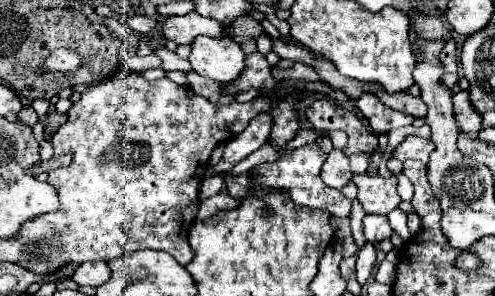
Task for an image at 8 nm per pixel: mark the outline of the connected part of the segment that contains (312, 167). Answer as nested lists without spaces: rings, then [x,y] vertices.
[[[314,144],[310,146],[302,146],[286,156],[282,156],[278,162],[263,163],[254,167],[254,179],[260,186],[268,186],[268,188],[276,188],[276,190],[284,190],[288,192],[290,200],[294,200],[300,206],[308,206],[308,208],[324,208],[328,212],[332,212],[332,216],[338,218],[346,218],[350,214],[350,200],[342,196],[340,190],[328,188],[322,178],[320,178],[320,168],[326,160],[326,154]]]

